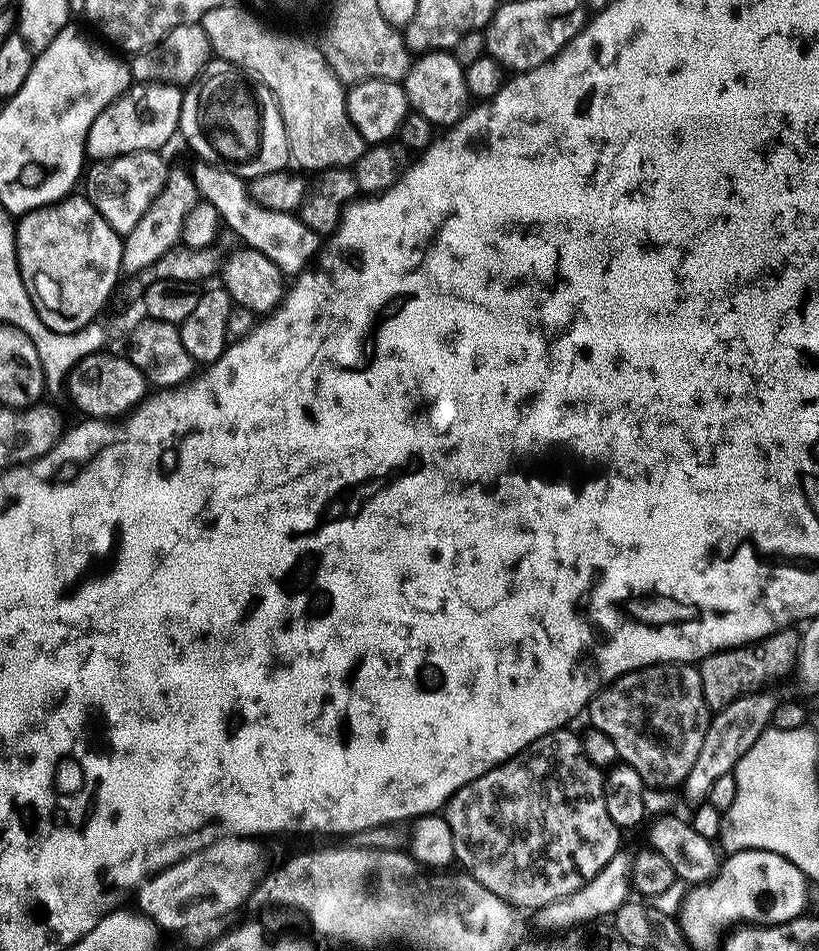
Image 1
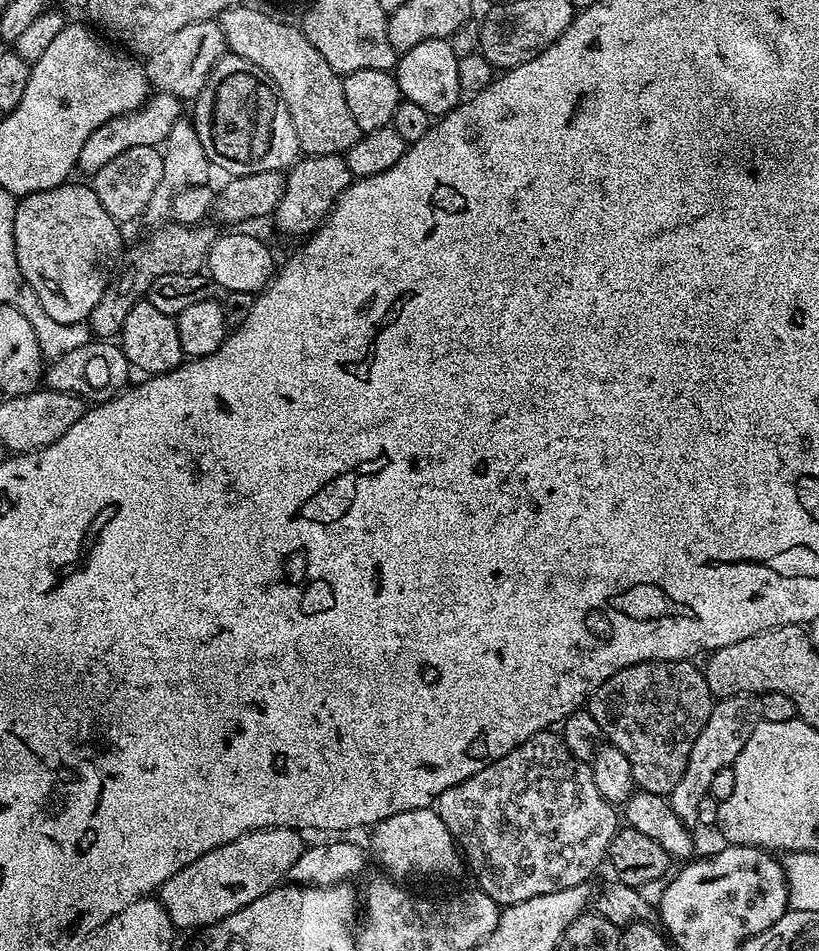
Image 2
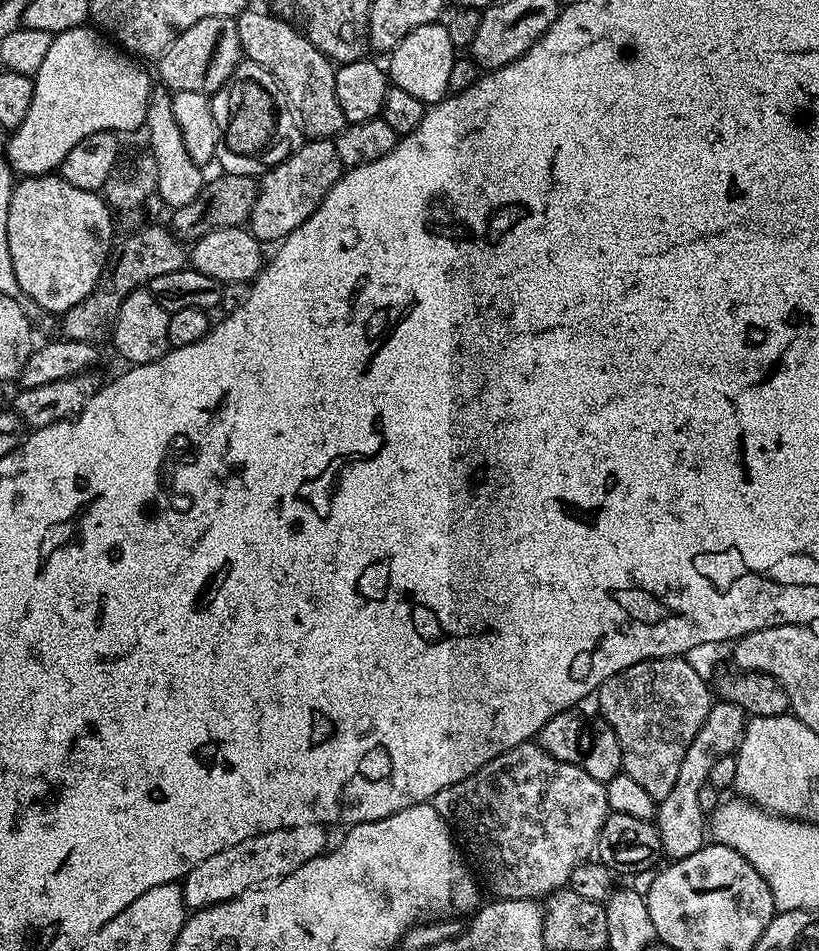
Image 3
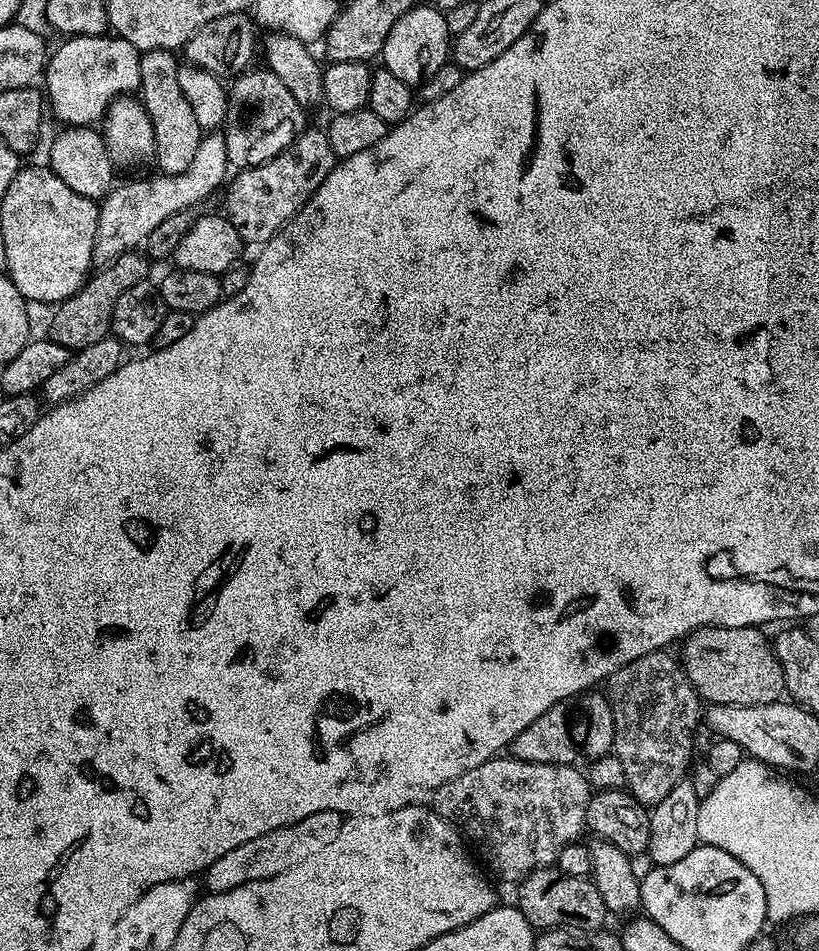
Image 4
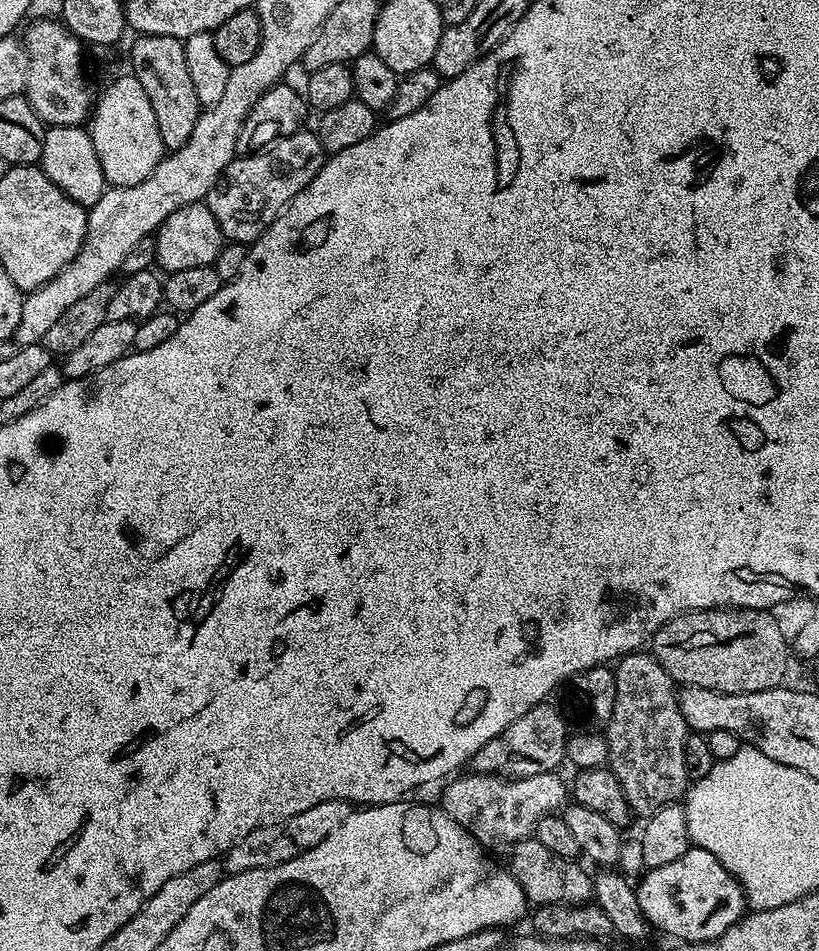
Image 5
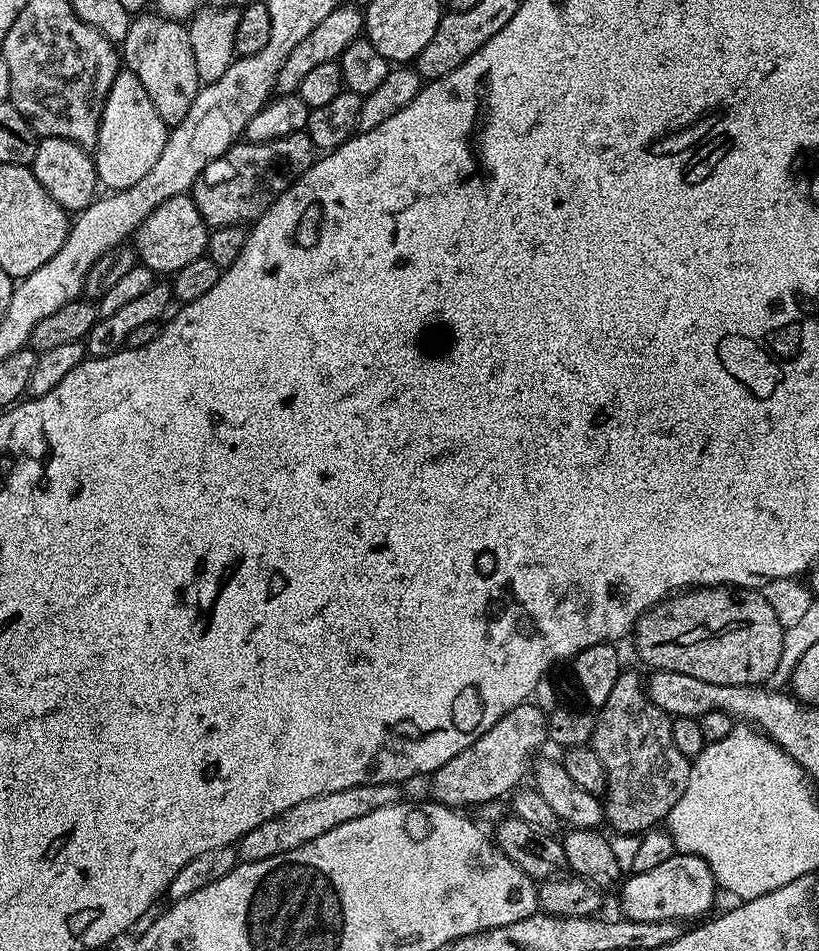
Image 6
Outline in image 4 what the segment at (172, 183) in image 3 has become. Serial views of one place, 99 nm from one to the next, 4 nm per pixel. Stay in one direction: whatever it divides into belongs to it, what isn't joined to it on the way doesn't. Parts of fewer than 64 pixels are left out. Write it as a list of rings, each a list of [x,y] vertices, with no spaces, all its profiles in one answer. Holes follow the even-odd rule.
[[[159,48],[140,53],[141,82],[138,89],[139,99],[142,101],[154,130],[154,164],[166,176],[182,174],[190,162],[194,162],[194,154],[198,150],[202,139],[202,129],[198,120],[194,118],[194,110],[190,102],[186,102],[186,94],[182,94],[182,86],[178,86],[178,70],[181,61],[176,61],[175,51]]]

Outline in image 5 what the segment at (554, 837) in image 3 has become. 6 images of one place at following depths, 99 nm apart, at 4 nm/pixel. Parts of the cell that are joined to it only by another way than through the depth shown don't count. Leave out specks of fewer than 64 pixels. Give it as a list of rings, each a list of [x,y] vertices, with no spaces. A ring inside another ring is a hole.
[[[559,771],[530,774],[517,780],[491,774],[464,775],[457,775],[443,785],[444,797],[438,804],[451,820],[467,828],[469,834],[488,850],[507,849],[518,840],[529,839],[544,817],[559,813],[570,800],[569,785],[566,780],[564,784]]]

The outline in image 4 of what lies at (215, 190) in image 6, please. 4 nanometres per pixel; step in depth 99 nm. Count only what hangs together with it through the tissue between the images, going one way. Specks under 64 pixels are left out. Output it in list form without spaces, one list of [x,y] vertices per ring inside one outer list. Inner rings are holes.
[[[305,127],[292,141],[292,145],[253,168],[241,168],[231,177],[224,196],[224,208],[228,221],[238,230],[245,245],[263,246],[287,221],[296,217],[296,212],[322,186],[324,179],[335,168],[338,157],[330,150],[327,131],[323,127]]]

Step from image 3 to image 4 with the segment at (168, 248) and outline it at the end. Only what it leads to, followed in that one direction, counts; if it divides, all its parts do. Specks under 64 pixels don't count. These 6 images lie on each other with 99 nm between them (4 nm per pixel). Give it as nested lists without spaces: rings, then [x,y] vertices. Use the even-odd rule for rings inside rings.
[[[139,251],[123,252],[117,260],[111,260],[99,270],[93,271],[84,281],[84,285],[68,300],[60,301],[52,316],[50,339],[66,346],[70,350],[85,348],[94,342],[102,342],[112,331],[111,316],[114,306],[130,286],[142,282],[149,275],[149,261]]]

